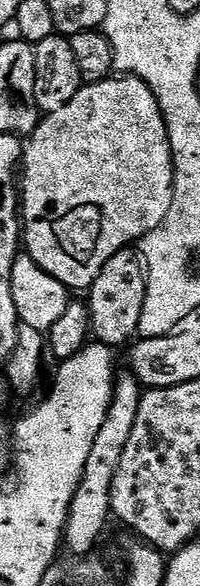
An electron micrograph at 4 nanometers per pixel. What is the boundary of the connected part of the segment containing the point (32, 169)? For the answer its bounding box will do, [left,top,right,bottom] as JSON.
[20,76,174,292]

